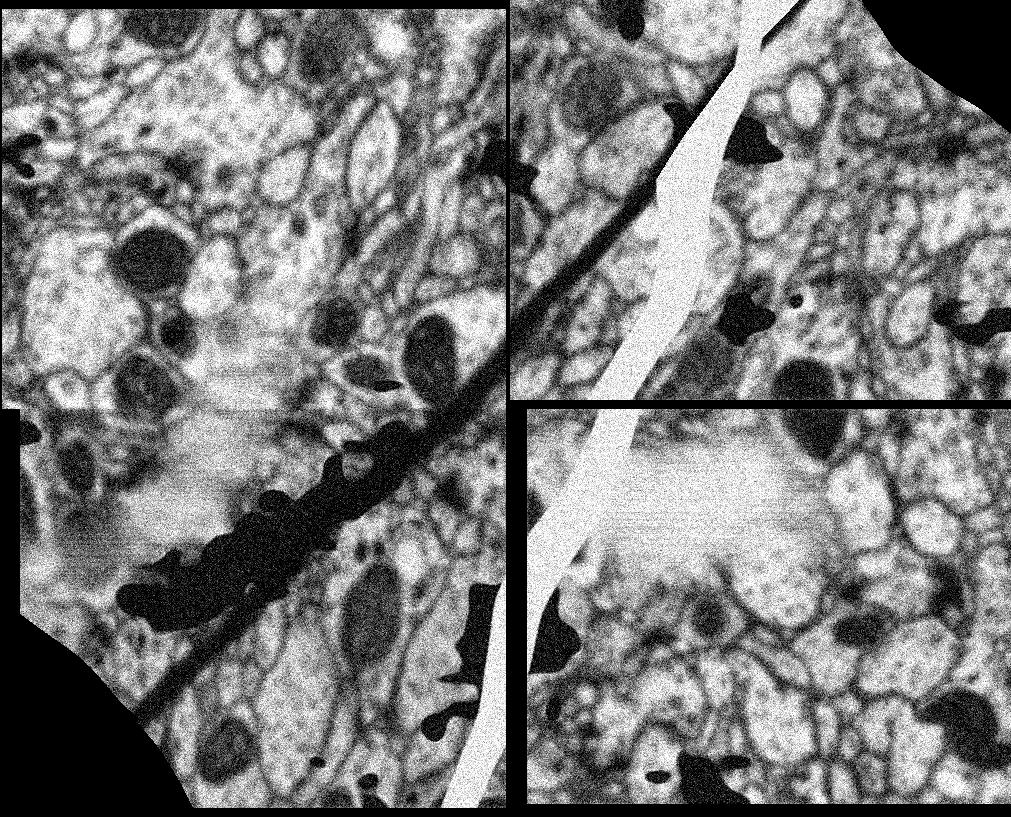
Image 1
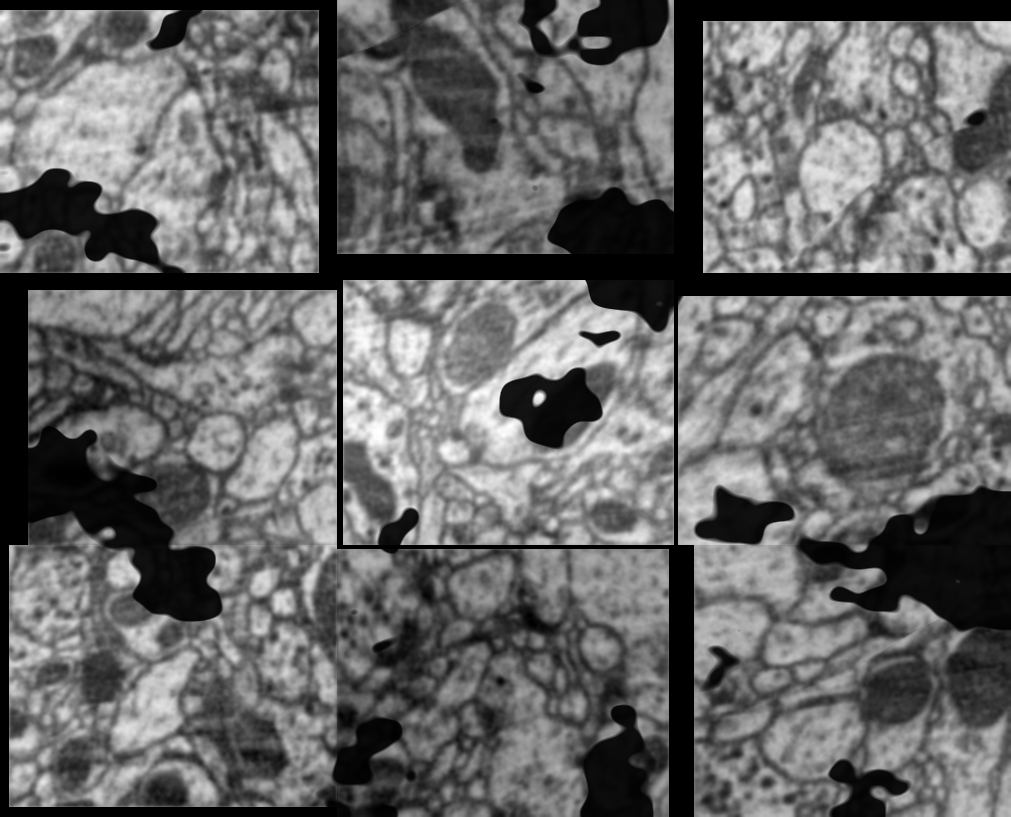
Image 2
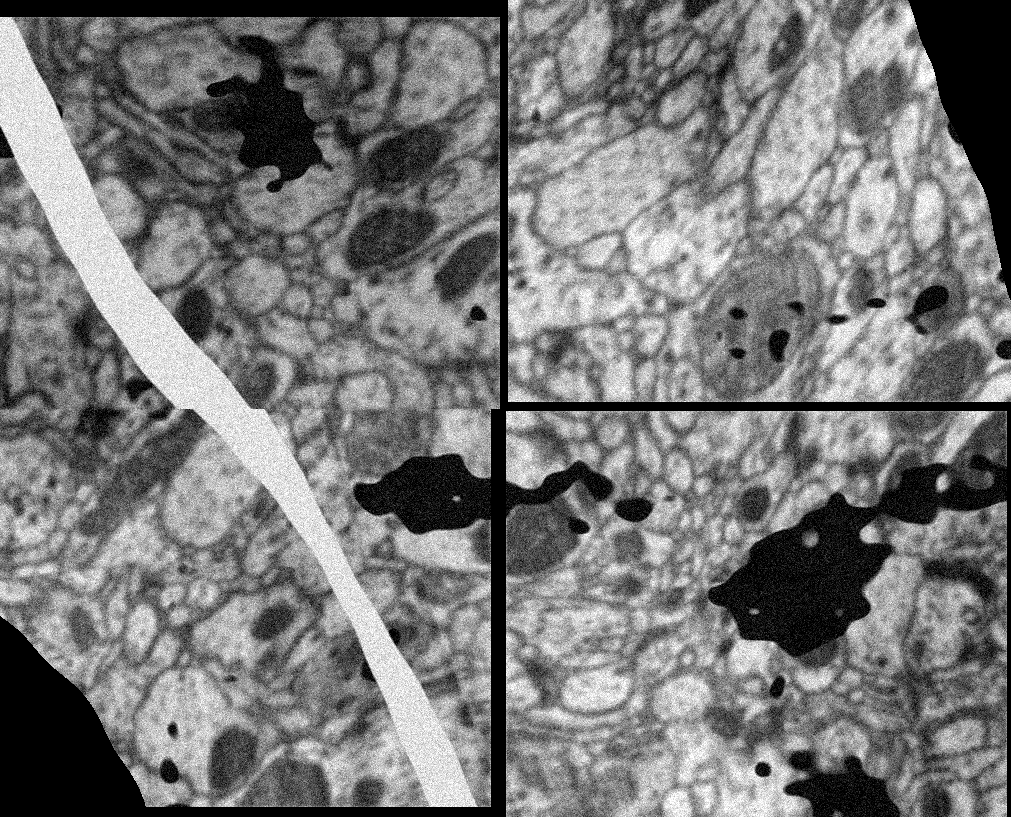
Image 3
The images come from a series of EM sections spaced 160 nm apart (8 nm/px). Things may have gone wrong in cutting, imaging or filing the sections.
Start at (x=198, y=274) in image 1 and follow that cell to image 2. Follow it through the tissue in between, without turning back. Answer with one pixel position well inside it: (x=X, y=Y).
(x=152, y=711)

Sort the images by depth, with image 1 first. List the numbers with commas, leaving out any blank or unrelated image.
1, 3, 2

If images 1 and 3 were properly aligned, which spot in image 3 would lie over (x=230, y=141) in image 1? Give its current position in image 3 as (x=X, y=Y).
(x=736, y=737)

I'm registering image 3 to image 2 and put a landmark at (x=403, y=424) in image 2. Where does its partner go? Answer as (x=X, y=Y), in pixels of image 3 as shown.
(x=433, y=372)

